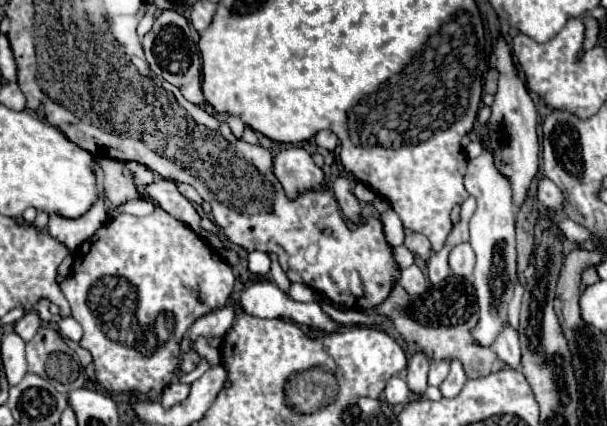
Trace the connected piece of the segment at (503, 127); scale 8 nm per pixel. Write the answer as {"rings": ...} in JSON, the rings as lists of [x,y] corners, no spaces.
{"rings":[[[499,35],[497,45],[493,49],[497,59],[497,71],[499,71],[499,89],[495,93],[495,103],[491,105],[491,119],[485,127],[485,145],[495,149],[495,163],[499,171],[509,177],[513,187],[513,201],[517,205],[523,203],[531,179],[537,173],[539,167],[539,141],[537,141],[537,107],[531,101],[529,89],[525,87],[523,79],[519,77],[517,65],[511,55],[509,43]]]}

